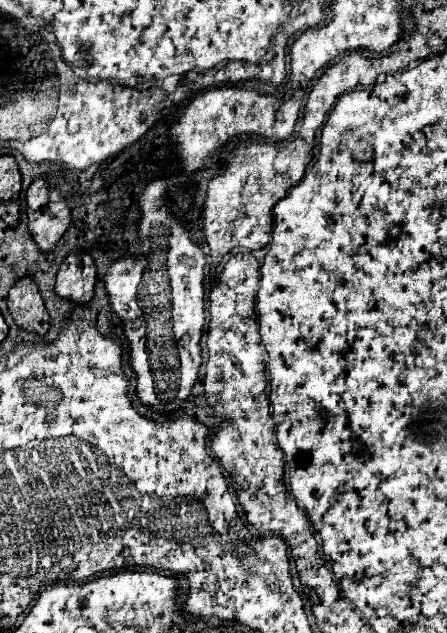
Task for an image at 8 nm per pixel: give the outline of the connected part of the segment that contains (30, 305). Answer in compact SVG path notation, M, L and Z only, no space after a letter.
M21 278L9 290L9 312L15 324L27 332L45 336L49 332L49 314L37 290L37 284L31 278Z

